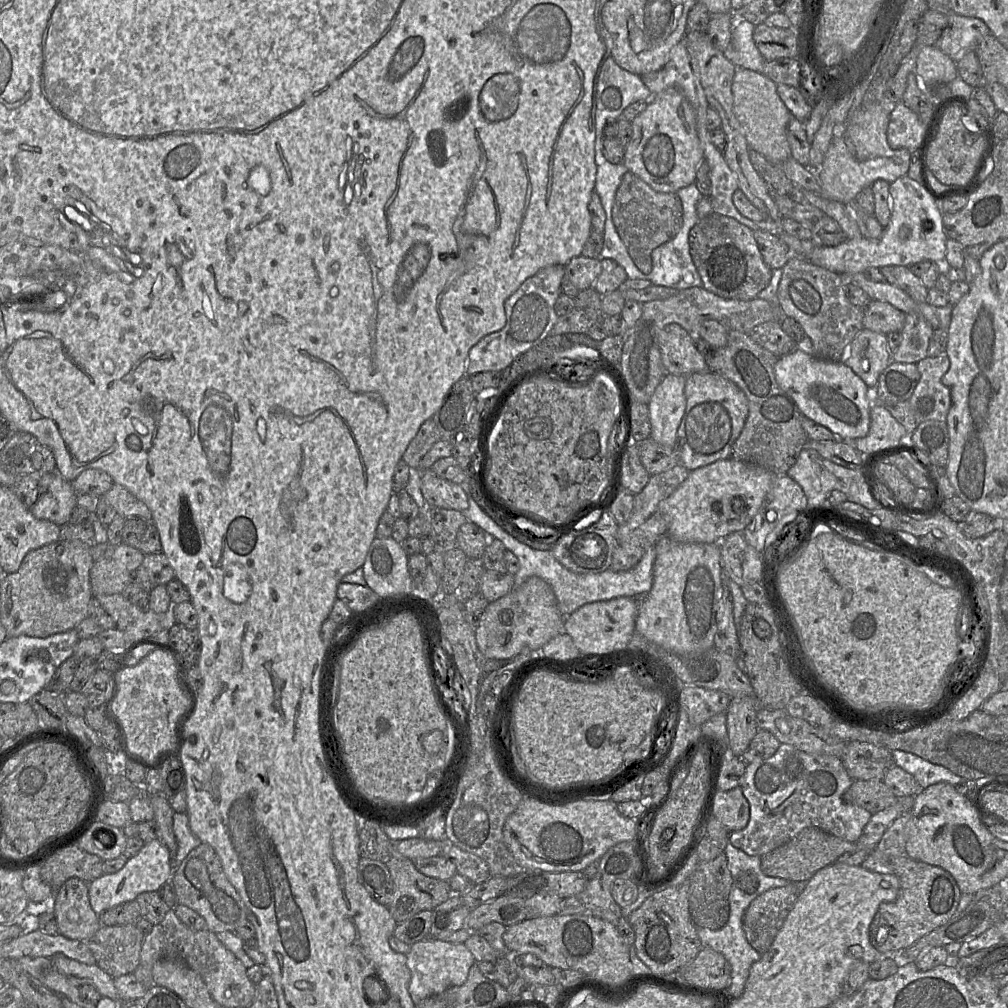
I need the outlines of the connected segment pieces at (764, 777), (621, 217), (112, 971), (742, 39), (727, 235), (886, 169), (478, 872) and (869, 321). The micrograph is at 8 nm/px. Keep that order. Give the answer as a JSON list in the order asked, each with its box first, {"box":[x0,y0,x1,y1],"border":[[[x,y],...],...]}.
[{"box":[729,743,871,856],"border":[[[780,743],[771,757],[746,764],[741,787],[749,803],[750,817],[743,829],[730,832],[729,842],[748,855],[763,856],[794,838],[804,828],[818,827],[854,843],[871,814],[843,801],[842,796],[852,783],[840,757],[810,754]]]},{"box":[612,171,683,274],"border":[[[627,171],[616,191],[612,218],[635,265],[648,274],[652,270],[652,251],[673,239],[681,229],[683,208],[677,193],[657,192],[638,176]]]},{"box":[87,924,145,978],"border":[[[134,924],[116,926],[102,925],[87,941],[87,945],[95,957],[96,965],[113,978],[116,978],[125,974],[131,974],[138,967],[145,936]]]},{"box":[724,16,766,73],"border":[[[736,16],[732,38],[724,54],[737,68],[746,68],[762,73],[766,60],[754,41],[755,27],[749,21]]]},{"box":[689,212,772,300],"border":[[[712,212],[699,219],[690,230],[689,246],[703,287],[720,297],[750,300],[771,280],[772,269],[763,260],[754,231],[734,218]]]},{"box":[817,104,912,204],"border":[[[896,104],[861,106],[843,127],[835,125],[835,137],[817,170],[823,197],[847,204],[854,201],[864,188],[872,187],[877,180],[891,184],[907,175],[912,153],[904,148],[891,148],[887,138],[890,114],[895,106]]]},{"box":[441,844,491,885],"border":[[[448,844],[441,855],[451,860],[457,873],[470,879],[475,885],[491,878],[488,864],[478,856],[463,851],[453,844]]]},{"box":[863,300,906,334],"border":[[[872,300],[864,309],[863,326],[874,332],[889,334],[901,332],[906,314],[888,302]]]}]

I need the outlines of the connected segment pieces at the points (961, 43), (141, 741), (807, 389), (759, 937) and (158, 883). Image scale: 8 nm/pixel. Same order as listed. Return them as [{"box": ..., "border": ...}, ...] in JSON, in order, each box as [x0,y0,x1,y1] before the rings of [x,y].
[{"box":[934,10,991,62],"border":[[[952,10],[946,15],[948,26],[943,29],[934,45],[955,62],[968,51],[976,52],[978,41],[991,34],[987,24],[979,18],[958,15]]]},{"box":[110,650,189,761],"border":[[[150,650],[135,664],[117,672],[114,679],[110,710],[123,726],[127,746],[144,760],[153,761],[161,751],[174,746],[176,721],[189,704],[178,685],[173,658],[163,650]]]},{"box":[774,348,873,439],"border":[[[796,348],[791,353],[780,356],[778,358],[774,366],[774,374],[778,385],[781,387],[782,390],[784,390],[788,395],[791,396],[791,398],[797,404],[802,415],[804,415],[805,417],[813,420],[814,422],[822,426],[825,426],[830,431],[832,431],[835,435],[837,435],[837,437],[840,437],[842,439],[858,439],[858,438],[865,437],[869,433],[870,423],[871,423],[871,416],[870,416],[871,396],[869,396],[869,389],[873,389],[873,388],[869,388],[866,385],[866,383],[850,367],[844,364],[844,362],[825,360],[815,355],[807,354]]]},{"box":[743,885,801,954],"border":[[[794,885],[774,888],[755,898],[743,917],[749,944],[760,954],[772,946],[801,893]]]},{"box":[88,839,173,915],"border":[[[158,839],[145,843],[134,857],[127,860],[119,871],[102,874],[88,884],[90,905],[97,915],[120,904],[135,901],[144,892],[159,891],[171,880],[173,860],[169,849]]]}]

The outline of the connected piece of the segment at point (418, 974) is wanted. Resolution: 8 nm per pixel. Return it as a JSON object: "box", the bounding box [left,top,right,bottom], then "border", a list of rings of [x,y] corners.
{"box":[406,937,475,1005],"border":[[[427,937],[410,945],[410,951],[406,954],[406,958],[407,967],[411,972],[408,990],[414,1005],[450,987],[463,985],[471,966],[475,963],[472,953],[464,943],[455,944],[433,937]]]}

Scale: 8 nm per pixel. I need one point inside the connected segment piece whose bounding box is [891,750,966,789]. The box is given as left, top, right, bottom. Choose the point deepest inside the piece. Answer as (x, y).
(925, 773)

